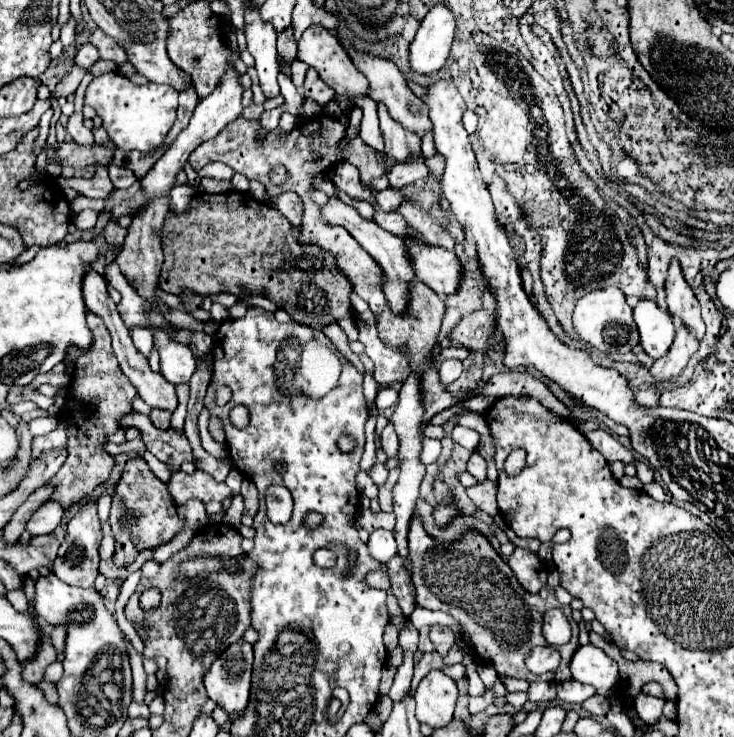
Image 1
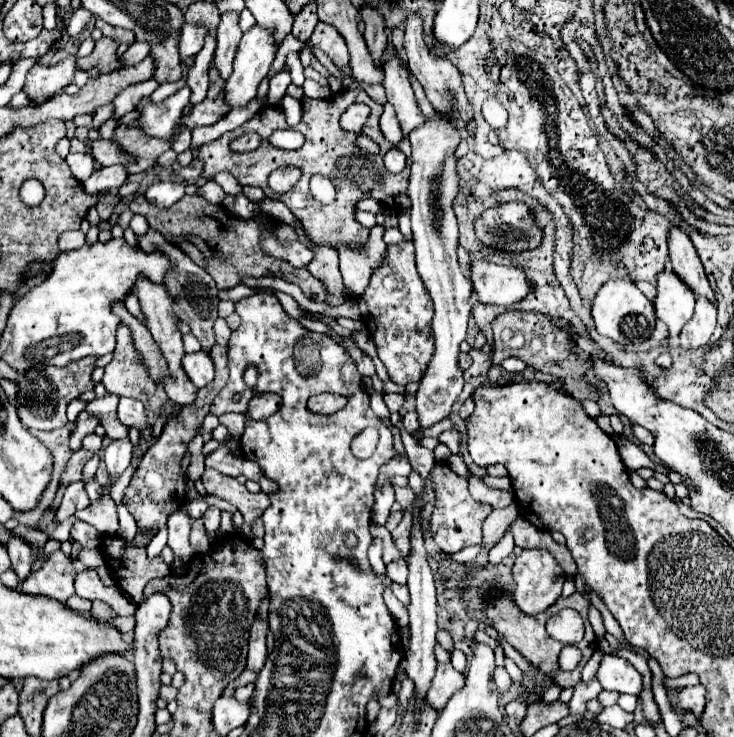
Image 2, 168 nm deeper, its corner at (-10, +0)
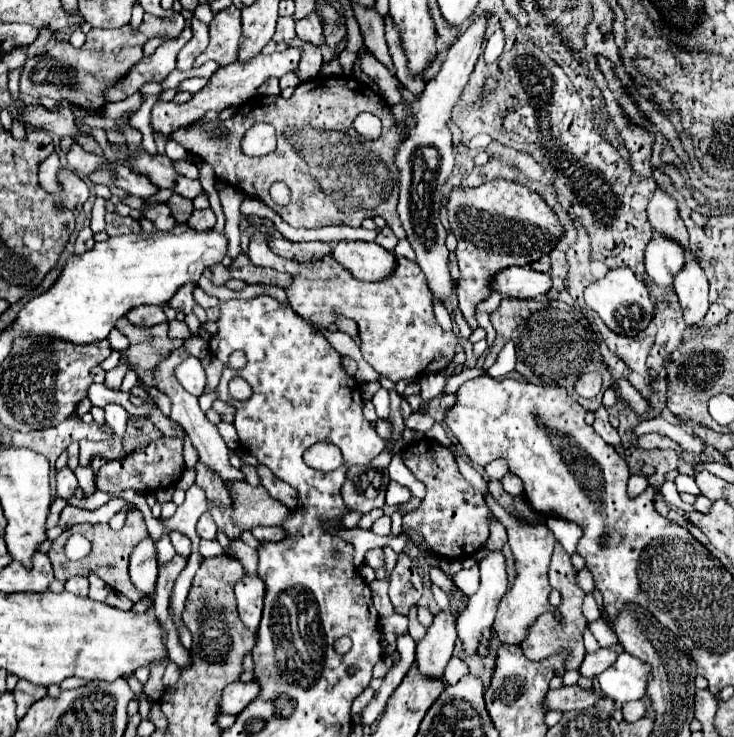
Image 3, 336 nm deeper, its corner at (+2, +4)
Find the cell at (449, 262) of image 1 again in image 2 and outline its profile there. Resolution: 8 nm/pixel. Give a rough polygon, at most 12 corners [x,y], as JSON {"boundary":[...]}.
{"boundary":[[470,254],[482,304],[510,306],[530,292],[514,266]]}

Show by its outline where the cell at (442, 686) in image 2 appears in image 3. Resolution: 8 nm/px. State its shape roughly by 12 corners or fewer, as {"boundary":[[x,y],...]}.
{"boundary":[[454,586],[450,612],[434,616],[416,646],[424,676],[442,676],[458,638],[456,618],[468,596]]}

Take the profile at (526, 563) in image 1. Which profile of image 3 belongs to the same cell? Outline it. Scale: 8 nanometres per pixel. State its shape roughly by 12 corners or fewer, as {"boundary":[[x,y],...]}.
{"boundary":[[488,494],[508,530],[516,580],[502,596],[492,636],[522,644],[548,600],[556,544],[546,524],[520,524]]}

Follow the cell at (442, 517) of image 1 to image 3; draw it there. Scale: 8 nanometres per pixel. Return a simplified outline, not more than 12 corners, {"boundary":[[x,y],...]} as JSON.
{"boundary":[[424,436],[402,462],[428,490],[402,528],[440,560],[474,556],[490,508]]}

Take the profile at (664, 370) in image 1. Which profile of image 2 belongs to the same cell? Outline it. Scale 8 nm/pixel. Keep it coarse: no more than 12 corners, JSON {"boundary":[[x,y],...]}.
{"boundary":[[698,298],[692,320],[680,332],[684,350],[710,342],[716,308]]}

